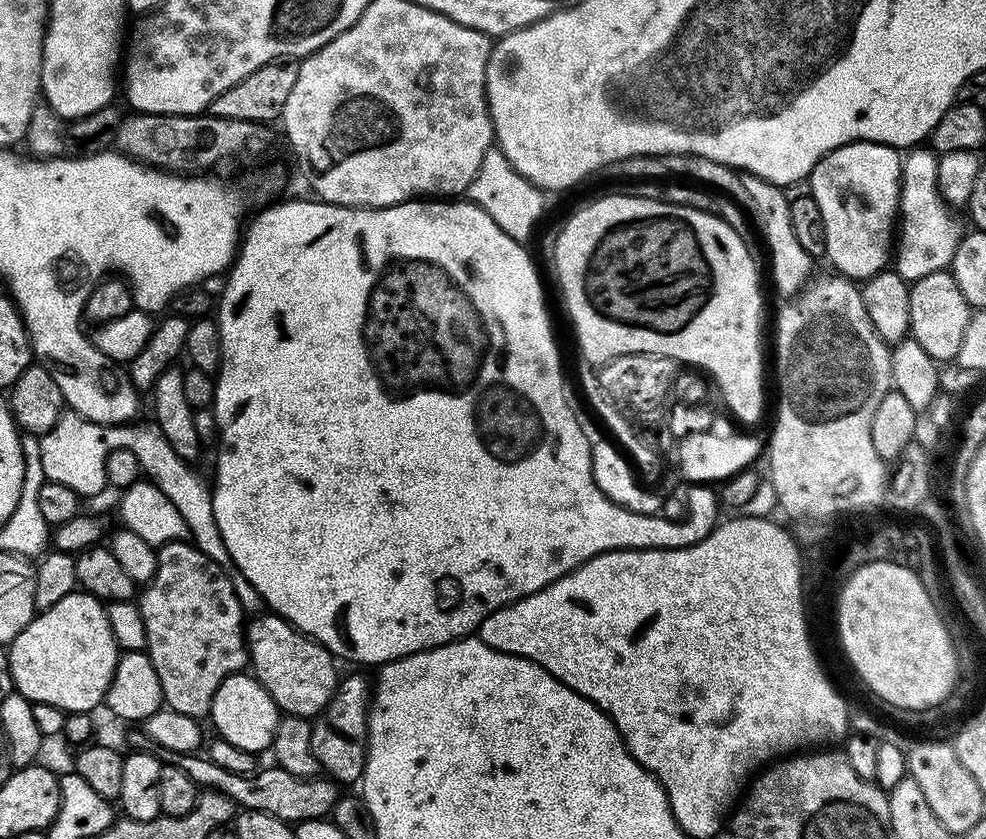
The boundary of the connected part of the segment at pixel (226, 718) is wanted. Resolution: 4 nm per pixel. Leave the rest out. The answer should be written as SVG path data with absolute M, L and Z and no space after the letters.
M237 674L226 678L226 682L222 682L222 686L218 686L218 694L214 694L210 721L212 720L213 726L220 731L217 732L219 739L226 741L227 744L232 744L242 752L260 754L263 748L264 751L271 749L272 739L276 733L276 727L280 725L281 719L282 713L280 709L272 701L267 690L251 674Z

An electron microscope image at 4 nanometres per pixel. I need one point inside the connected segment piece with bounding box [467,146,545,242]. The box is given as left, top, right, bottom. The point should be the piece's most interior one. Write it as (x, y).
(515, 204)

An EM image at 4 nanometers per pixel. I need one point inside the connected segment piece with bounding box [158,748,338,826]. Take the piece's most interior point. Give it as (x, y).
(275, 791)

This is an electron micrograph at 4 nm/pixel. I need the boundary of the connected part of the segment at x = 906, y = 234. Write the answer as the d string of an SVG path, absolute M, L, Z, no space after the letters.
M916 146L903 157L900 166L898 243L894 248L894 270L903 280L915 282L926 274L945 271L956 248L966 235L957 213L938 190L938 156L931 147Z

